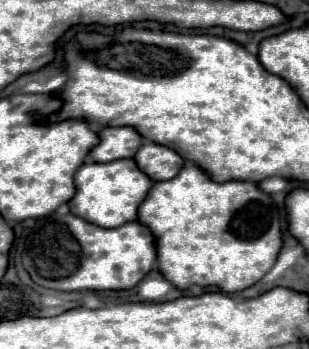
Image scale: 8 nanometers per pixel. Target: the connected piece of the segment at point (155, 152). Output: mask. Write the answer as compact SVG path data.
M145 142L141 150L137 150L135 162L139 170L145 172L153 182L169 180L183 168L183 158L175 150L153 142Z

